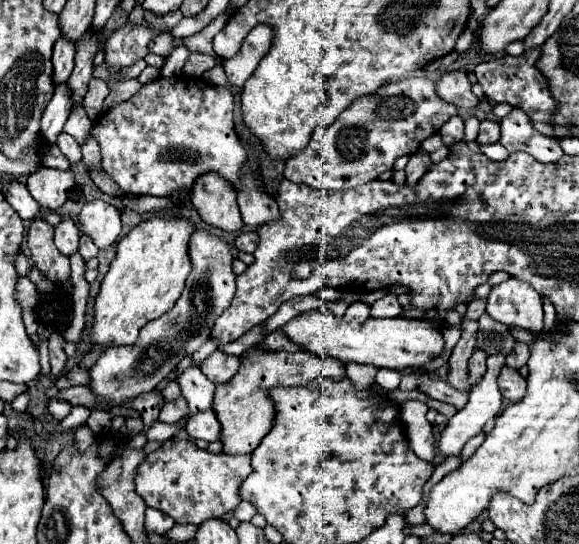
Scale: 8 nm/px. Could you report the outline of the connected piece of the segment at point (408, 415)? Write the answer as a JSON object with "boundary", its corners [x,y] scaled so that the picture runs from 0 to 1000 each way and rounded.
{"boundary":[[[710,735],[696,743],[696,776],[703,783],[703,805],[706,805],[706,820],[731,842],[748,849],[751,835],[755,835],[755,813],[748,801],[748,783],[737,776],[734,761],[737,761],[741,746],[724,739],[724,735]]]}

